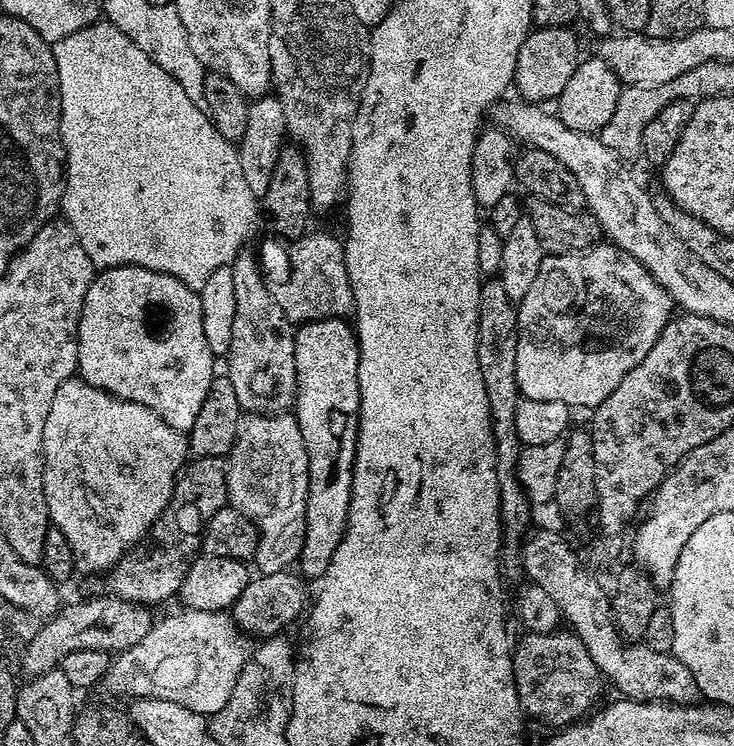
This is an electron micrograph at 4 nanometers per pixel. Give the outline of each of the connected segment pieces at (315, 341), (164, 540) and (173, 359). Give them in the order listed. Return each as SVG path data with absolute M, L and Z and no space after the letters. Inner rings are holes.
M344 318L312 320L308 324L299 325L295 329L295 334L296 402L294 415L298 422L298 430L302 430L302 442L306 442L306 454L308 455L306 534L300 551L298 572L305 581L320 582L323 581L326 574L326 566L330 566L330 558L334 558L334 550L338 550L338 542L342 542L350 514L354 458L360 433L360 387L358 386L360 344L356 340L355 327Z
M219 456L189 459L176 476L172 497L162 514L152 523L147 536L136 544L112 568L108 569L107 591L126 602L157 606L177 595L190 561L200 552L200 537L206 522L228 504L225 461Z
M123 264L117 268L106 268L97 271L92 277L90 286L86 290L86 298L82 302L82 314L80 315L80 325L78 326L78 376L90 386L94 386L103 392L109 392L111 396L117 396L123 400L130 402L138 402L138 406L146 406L150 410L154 410L154 414L158 414L158 418L162 418L162 422L166 422L166 426L170 426L179 432L188 433L194 426L194 421L198 419L198 410L202 410L202 402L206 402L206 394L210 390L214 379L214 371L212 372L212 363L214 357L210 346L206 346L206 334L202 331L202 302L197 289L186 286L178 278L174 278L170 274L162 274L154 270L146 270L142 266L134 266L133 264ZM155 308L161 308L164 311L164 329L161 330L160 336L155 336L148 329L148 315Z

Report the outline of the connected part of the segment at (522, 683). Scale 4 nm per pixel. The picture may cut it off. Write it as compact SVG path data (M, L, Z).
M557 630L550 633L528 632L519 641L515 641L512 649L512 669L514 670L514 686L518 690L520 709L525 717L541 720L549 724L549 729L559 730L569 724L577 723L593 711L596 699L600 696L602 677L600 667L590 658L586 646L568 630Z

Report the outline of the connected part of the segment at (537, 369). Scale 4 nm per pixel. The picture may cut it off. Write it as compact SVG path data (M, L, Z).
M597 242L592 247L585 248L582 252L571 252L561 256L545 255L534 286L530 286L526 298L518 301L516 377L518 378L521 397L525 400L537 400L538 402L562 402L573 410L579 410L579 408L594 410L603 400L610 398L610 394L614 394L618 382L622 382L622 378L626 378L626 374L630 374L630 370L634 370L634 366L638 366L638 362L642 362L642 358L646 358L646 354L650 354L650 346L654 346L654 342L658 342L658 338L664 327L668 325L673 312L672 299L668 297L662 285L648 273L646 266L642 266L642 262L638 262L638 258L626 254L611 242Z

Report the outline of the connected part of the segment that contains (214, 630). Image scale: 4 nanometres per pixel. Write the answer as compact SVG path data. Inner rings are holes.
M193 608L179 611L161 620L159 617L150 634L146 634L138 646L130 646L130 650L119 653L102 684L116 696L178 702L178 706L186 706L186 710L211 718L226 706L226 702L230 702L238 674L242 674L242 666L246 666L252 655L253 645L227 611Z

